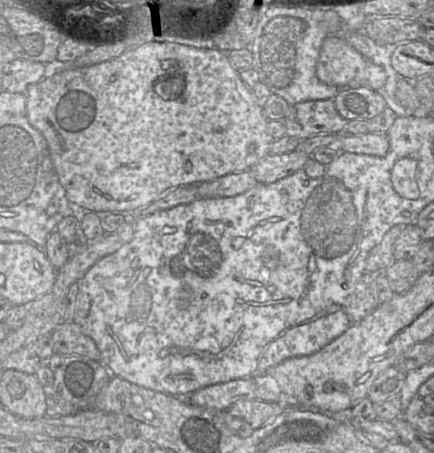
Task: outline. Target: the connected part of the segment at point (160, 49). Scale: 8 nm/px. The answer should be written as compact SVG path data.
M152 41L144 43L134 49L131 49L116 58L92 66L77 69L52 69L42 80L33 85L30 85L27 88L25 94L27 98L28 121L34 128L36 128L39 132L42 133L42 135L47 141L54 168L56 170L61 185L65 189L67 199L72 204L72 206L77 210L91 211L100 215L101 217L110 213L130 214L149 205L150 203L158 199L161 195L163 195L165 192L169 191L170 189L174 189L175 187L183 185L197 185L199 183L212 181L228 173L249 169L258 161L260 161L267 155L270 155L270 146L272 142L275 141L268 132L268 119L264 114L264 110L255 102L252 90L245 85L245 83L240 78L239 71L235 69L229 62L228 53L221 52L218 49L195 48L174 42Z

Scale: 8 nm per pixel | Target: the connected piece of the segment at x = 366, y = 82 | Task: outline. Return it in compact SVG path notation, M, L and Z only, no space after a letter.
M327 36L316 65L317 77L339 88L368 87L380 90L387 81L384 62L374 63L336 36Z

